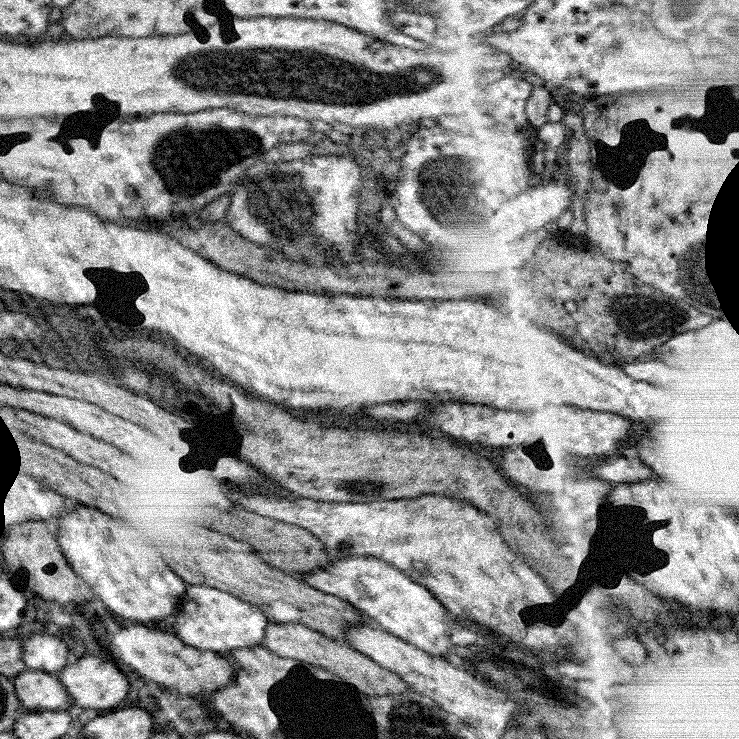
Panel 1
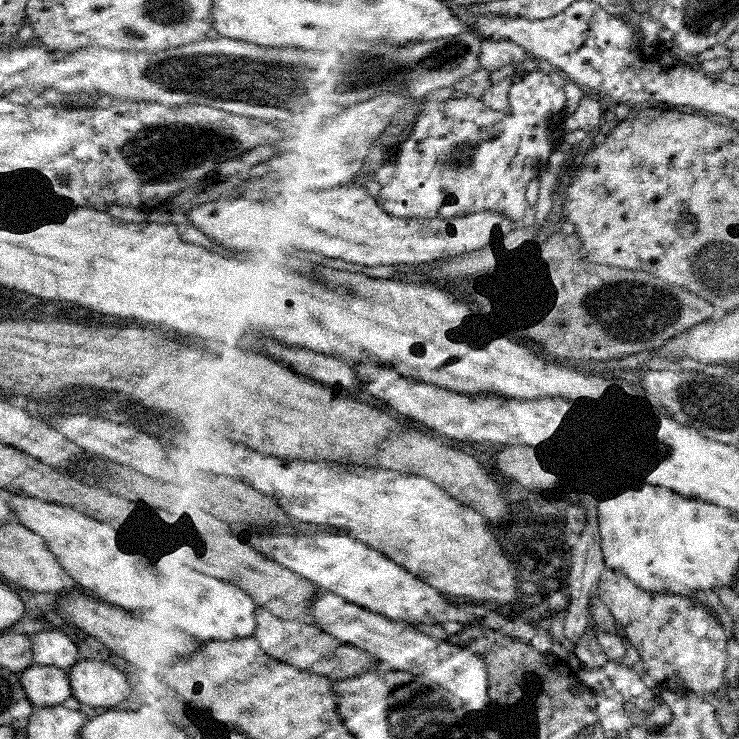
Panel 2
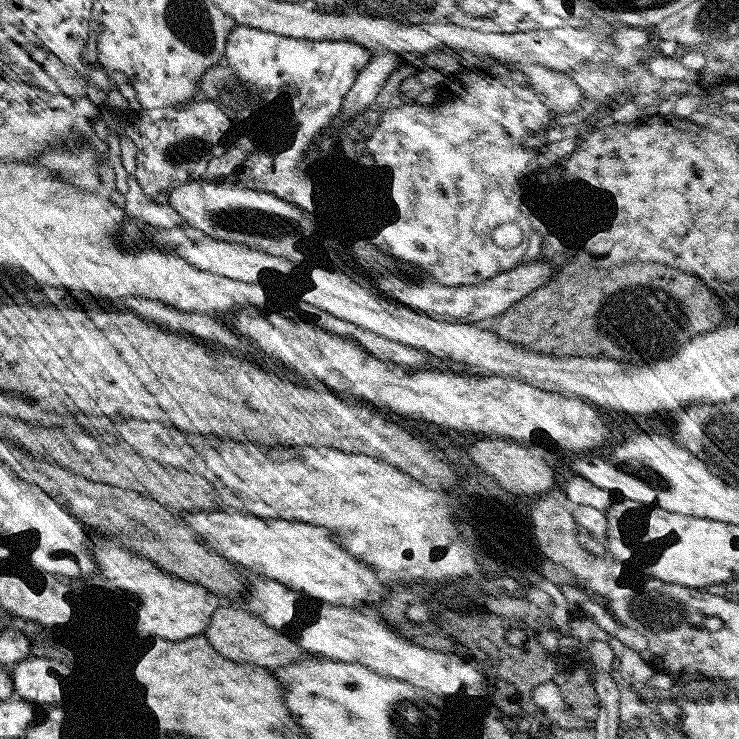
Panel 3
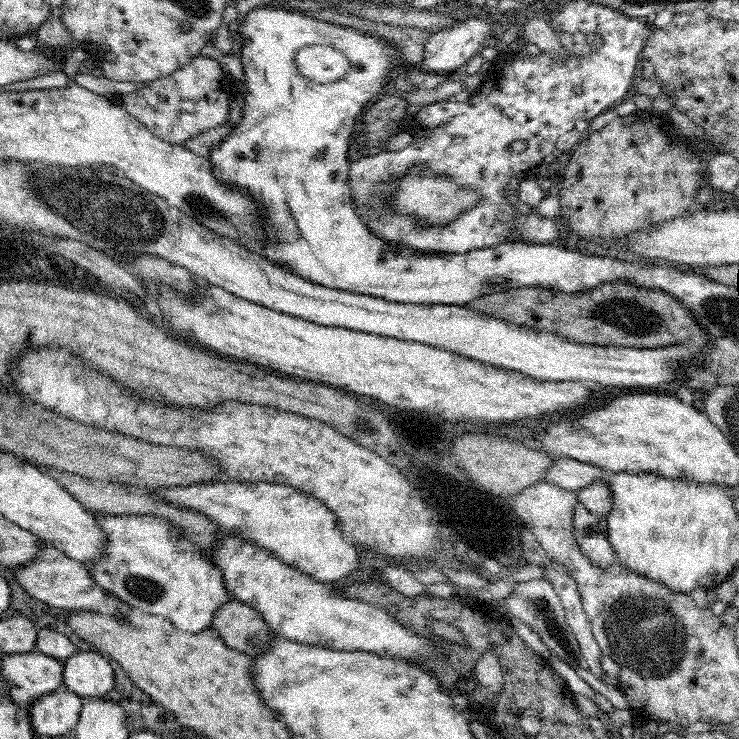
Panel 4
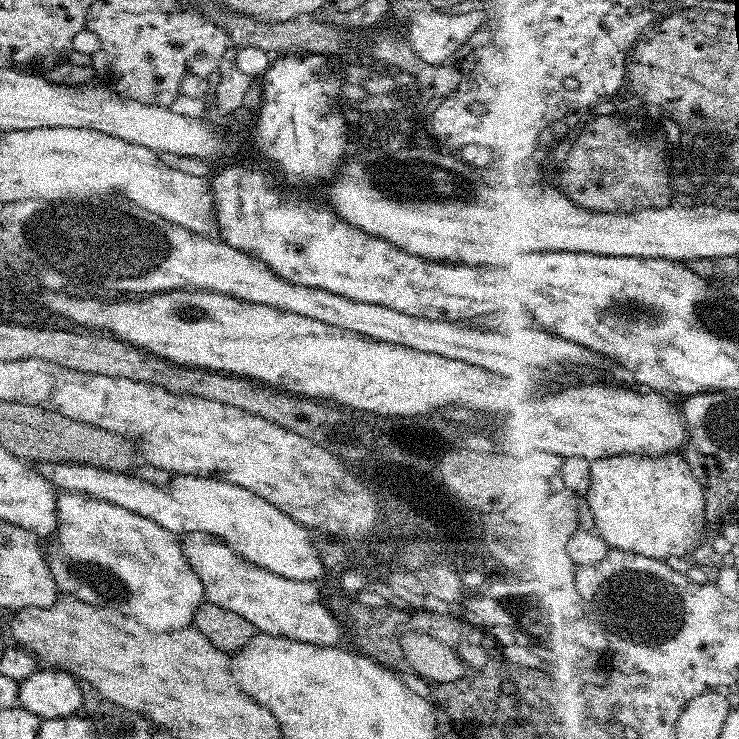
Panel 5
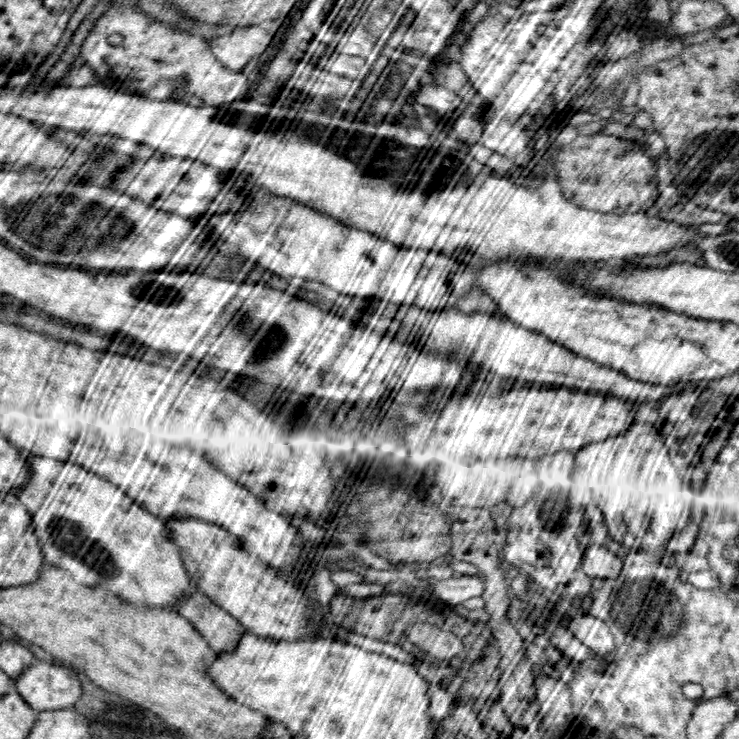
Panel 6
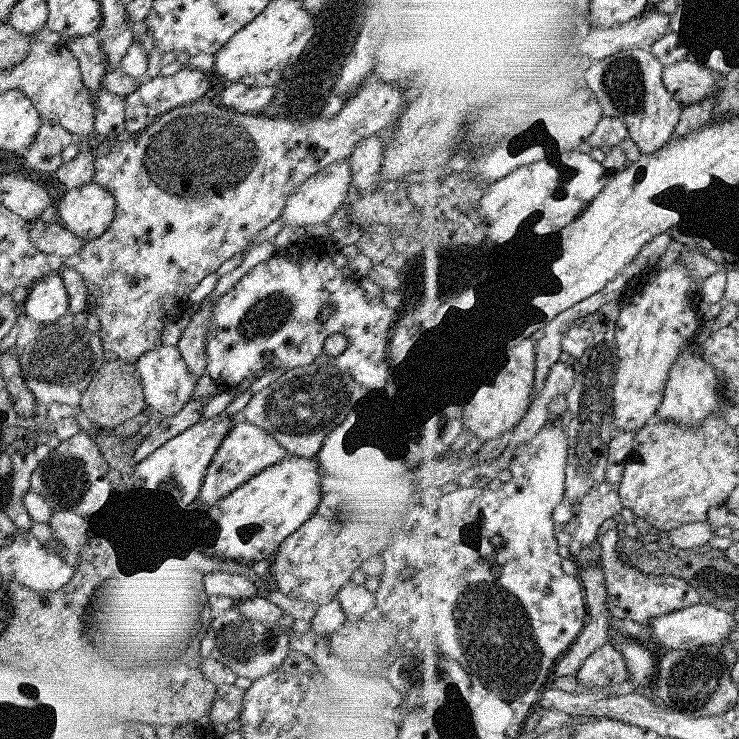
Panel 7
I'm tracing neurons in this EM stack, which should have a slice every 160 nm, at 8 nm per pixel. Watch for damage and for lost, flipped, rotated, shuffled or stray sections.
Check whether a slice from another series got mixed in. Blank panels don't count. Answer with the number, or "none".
7

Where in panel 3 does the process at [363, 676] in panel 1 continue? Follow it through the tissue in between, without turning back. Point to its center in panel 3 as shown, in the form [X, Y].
[236, 635]

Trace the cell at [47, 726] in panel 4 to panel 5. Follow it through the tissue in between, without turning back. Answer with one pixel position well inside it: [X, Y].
[12, 732]

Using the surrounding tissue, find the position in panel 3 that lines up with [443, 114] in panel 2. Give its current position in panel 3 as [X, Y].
[392, 137]

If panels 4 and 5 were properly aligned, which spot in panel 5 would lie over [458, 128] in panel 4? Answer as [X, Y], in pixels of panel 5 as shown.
[444, 133]

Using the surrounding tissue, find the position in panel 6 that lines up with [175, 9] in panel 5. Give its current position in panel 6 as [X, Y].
[160, 4]

